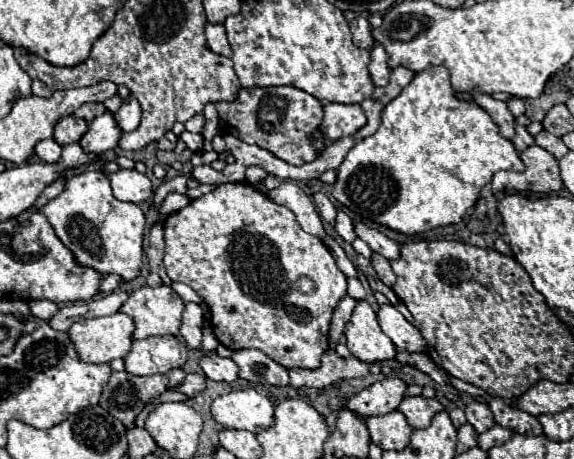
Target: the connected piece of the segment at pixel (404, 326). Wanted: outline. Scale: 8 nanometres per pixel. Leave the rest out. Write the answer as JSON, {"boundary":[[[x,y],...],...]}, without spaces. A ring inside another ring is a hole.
{"boundary":[[[382,304],[378,310],[378,324],[398,350],[426,352],[426,340],[392,304]]]}

